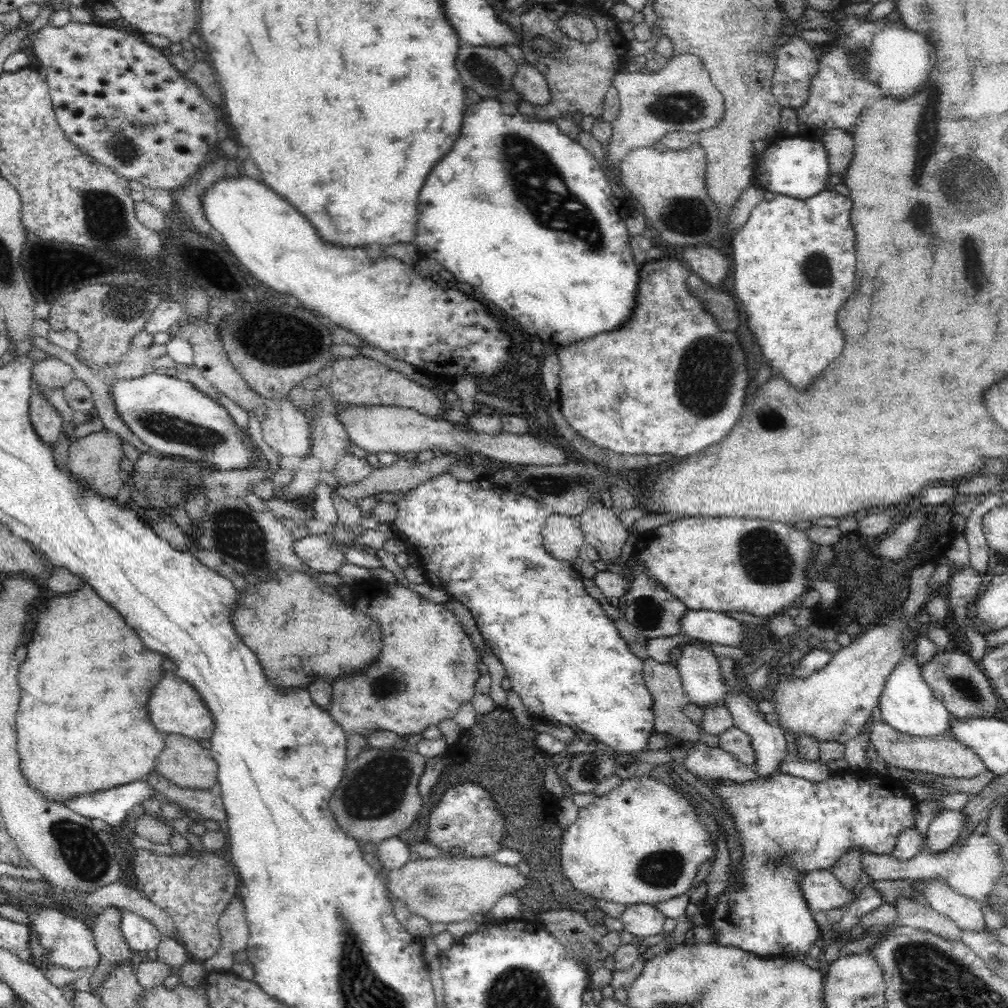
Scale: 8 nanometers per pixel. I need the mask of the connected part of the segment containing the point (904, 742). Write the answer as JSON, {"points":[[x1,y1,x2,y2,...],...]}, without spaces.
{"points":[[882,720,872,725,869,742,872,742,878,756,884,760,886,765,894,768,956,778,974,778,987,771,985,763,974,752,974,749,957,741,952,733,920,738,920,736,898,732]]}

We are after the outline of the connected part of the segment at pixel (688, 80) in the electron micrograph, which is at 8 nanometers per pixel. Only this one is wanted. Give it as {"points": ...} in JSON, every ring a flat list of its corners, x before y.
{"points":[[673,54,667,59,664,69,656,72,656,74,619,72,612,84,617,88,620,112,614,122,611,123,612,139,608,146,604,146,605,166,602,168,604,168,604,172,607,170,616,176,622,171,622,160,630,151,654,145,667,132,685,130,695,136,700,130,712,128,724,118,724,97,712,83,702,59,698,59,698,56,694,54]]}

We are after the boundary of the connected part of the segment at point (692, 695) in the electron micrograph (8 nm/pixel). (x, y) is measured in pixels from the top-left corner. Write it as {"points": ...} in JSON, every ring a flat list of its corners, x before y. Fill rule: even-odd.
{"points":[[706,642,700,644,686,644,682,649,680,658,676,661,676,668,679,670,681,683,685,690,685,695,692,703,701,708,707,705,716,705,722,702,725,692,730,690,730,686,724,682,720,672,720,664,716,660,716,655,704,646]]}

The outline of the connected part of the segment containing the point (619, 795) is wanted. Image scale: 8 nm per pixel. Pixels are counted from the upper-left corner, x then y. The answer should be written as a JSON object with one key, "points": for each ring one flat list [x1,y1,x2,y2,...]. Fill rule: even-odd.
{"points":[[642,776,642,778,626,778,612,792,608,792,608,794,604,794,603,796,596,796,591,804,579,808,576,821,563,834,562,850,560,850,560,854,562,854,562,868,564,868,564,874,572,882,573,887,578,892,584,892,584,894,592,896,596,900,604,899,626,906,631,904,654,905,657,902,664,902,665,900,670,900,670,898,689,892,691,890,690,882,696,878,700,864,716,858,714,840,710,838,710,832,706,830,706,826,700,822,696,808,686,800,686,796,680,790,674,790,672,786,668,786,664,782,658,782,654,778,648,778,648,776]]}

